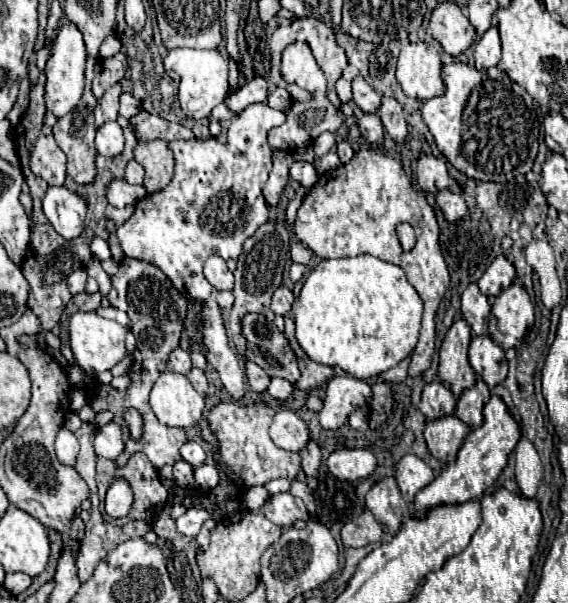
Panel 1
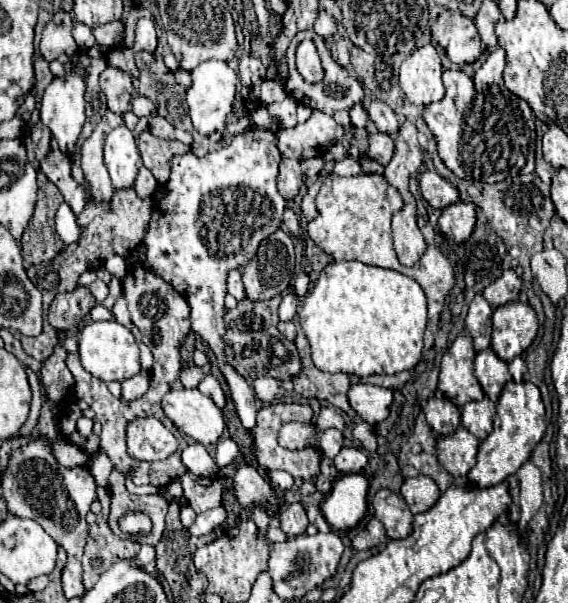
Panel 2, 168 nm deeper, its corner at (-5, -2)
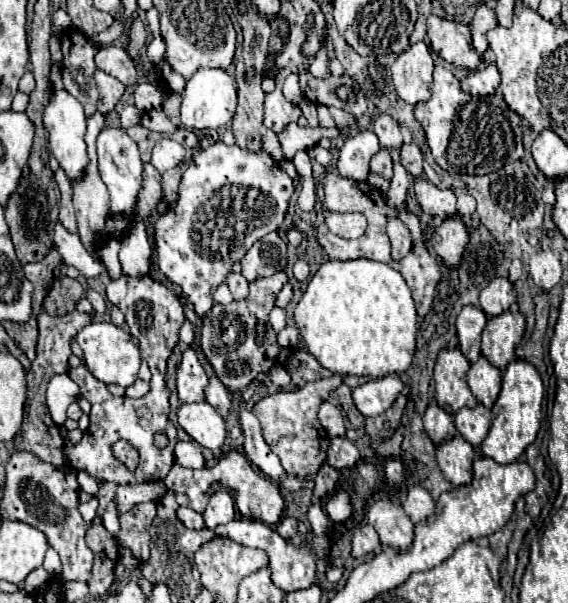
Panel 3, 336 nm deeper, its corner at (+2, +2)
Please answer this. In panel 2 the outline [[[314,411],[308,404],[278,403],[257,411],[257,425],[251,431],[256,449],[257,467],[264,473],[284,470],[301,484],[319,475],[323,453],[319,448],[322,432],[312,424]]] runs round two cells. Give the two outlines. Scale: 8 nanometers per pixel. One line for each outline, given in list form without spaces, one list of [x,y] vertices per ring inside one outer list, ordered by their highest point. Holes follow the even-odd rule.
[[[278,403],[265,406],[257,411],[257,425],[251,431],[256,449],[257,467],[264,473],[272,470],[284,470],[295,479],[295,482],[301,484],[306,481],[314,481],[319,475],[320,463],[323,453],[319,447],[308,445],[297,450],[286,449],[278,443],[278,435],[281,428],[286,423],[297,422],[310,426],[314,411],[308,404],[298,405],[298,403]]]
[[[290,422],[281,428],[278,435],[278,443],[290,450],[307,447],[308,445],[319,447],[322,432],[315,424],[310,426],[302,423]]]

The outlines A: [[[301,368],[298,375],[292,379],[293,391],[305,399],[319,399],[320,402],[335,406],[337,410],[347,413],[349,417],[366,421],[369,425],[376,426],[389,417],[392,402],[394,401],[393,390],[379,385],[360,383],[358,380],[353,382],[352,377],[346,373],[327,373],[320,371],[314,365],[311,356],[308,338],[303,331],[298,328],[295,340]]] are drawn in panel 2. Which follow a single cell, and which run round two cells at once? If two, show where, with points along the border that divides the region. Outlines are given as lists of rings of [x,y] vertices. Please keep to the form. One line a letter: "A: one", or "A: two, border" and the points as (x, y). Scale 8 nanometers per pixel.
A: two, border (352, 381), (347, 393), (347, 399), (359, 418)

